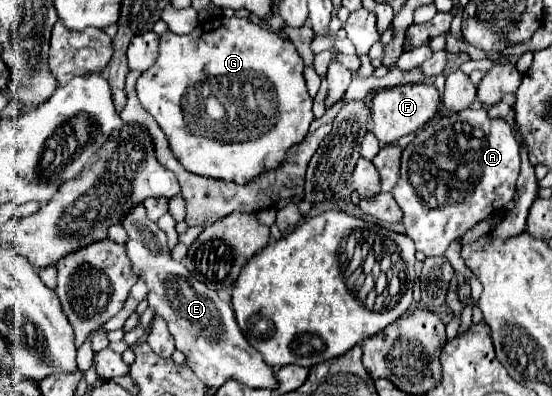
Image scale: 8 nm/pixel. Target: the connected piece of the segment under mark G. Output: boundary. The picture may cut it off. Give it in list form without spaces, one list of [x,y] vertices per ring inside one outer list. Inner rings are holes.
[[[213,16],[203,20],[191,34],[177,36],[173,32],[165,32],[161,36],[159,58],[147,72],[139,76],[137,94],[143,108],[165,132],[175,158],[189,172],[245,184],[261,174],[261,170],[277,168],[281,158],[285,158],[285,150],[291,144],[301,142],[309,130],[309,124],[315,116],[311,112],[313,100],[307,94],[303,70],[305,62],[297,54],[291,40],[269,32],[249,18]],[[209,96],[217,98],[217,102],[223,106],[223,118],[213,118],[207,114],[205,102]]]

